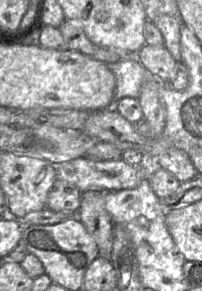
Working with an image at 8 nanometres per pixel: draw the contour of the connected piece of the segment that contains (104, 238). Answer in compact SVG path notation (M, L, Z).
M109 191L82 192L80 207L76 216L95 240L99 249L99 256L110 259L113 222L105 208L105 192Z

